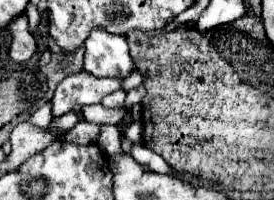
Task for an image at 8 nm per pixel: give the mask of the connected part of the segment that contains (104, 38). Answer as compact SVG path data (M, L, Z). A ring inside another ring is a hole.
M94 27L84 45L84 69L96 77L122 79L136 69L124 35L114 35L102 27Z

